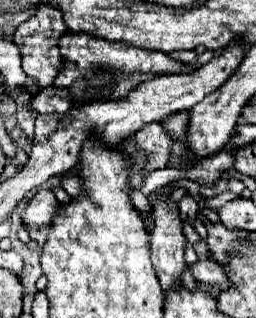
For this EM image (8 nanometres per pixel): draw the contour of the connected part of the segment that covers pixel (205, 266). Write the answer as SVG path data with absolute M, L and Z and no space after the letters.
M196 261L196 263L192 263L190 265L190 271L192 271L192 275L194 275L194 279L196 281L202 281L202 283L208 283L208 285L214 285L214 287L218 287L218 289L224 289L224 287L228 287L228 283L224 283L226 279L226 275L222 273L222 269L220 269L220 265L216 265L216 263L212 263L212 261Z

